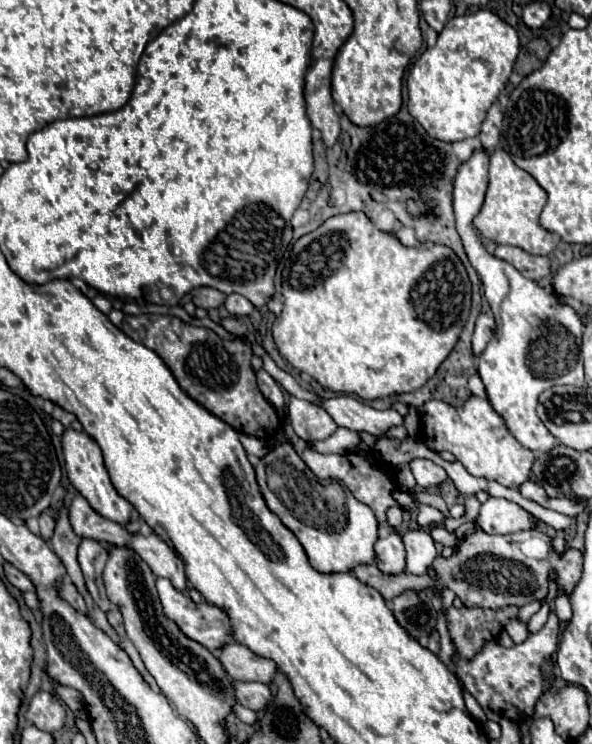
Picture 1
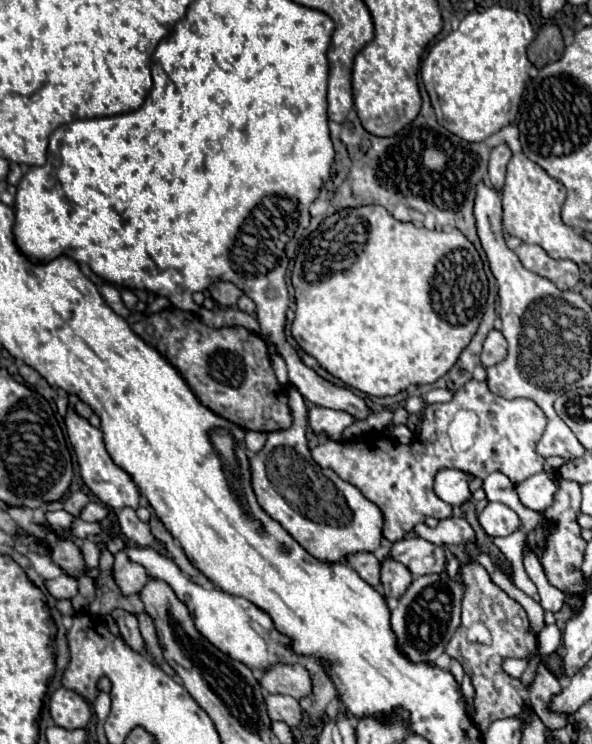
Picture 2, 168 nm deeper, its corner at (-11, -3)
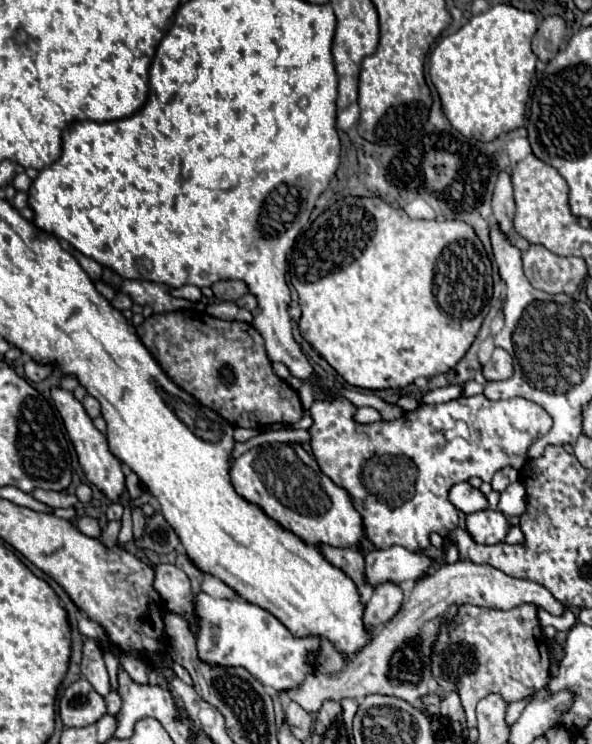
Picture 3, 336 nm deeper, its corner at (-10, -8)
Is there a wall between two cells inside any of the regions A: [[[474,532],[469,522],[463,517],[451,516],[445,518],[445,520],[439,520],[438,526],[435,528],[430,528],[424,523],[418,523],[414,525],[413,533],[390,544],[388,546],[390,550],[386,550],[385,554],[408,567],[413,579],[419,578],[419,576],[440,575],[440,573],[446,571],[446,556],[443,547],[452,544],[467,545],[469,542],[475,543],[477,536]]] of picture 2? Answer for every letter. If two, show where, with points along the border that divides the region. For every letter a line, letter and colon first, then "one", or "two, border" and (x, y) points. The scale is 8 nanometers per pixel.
A: two, border (412, 534), (439, 544), (442, 547)

